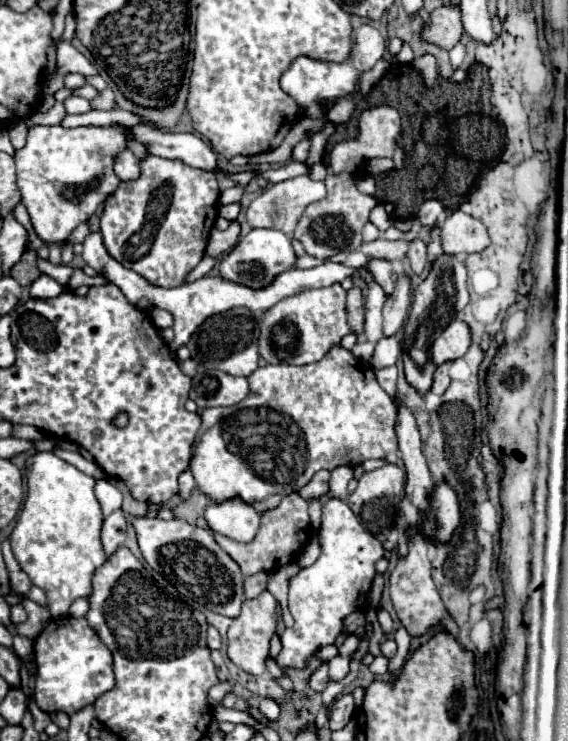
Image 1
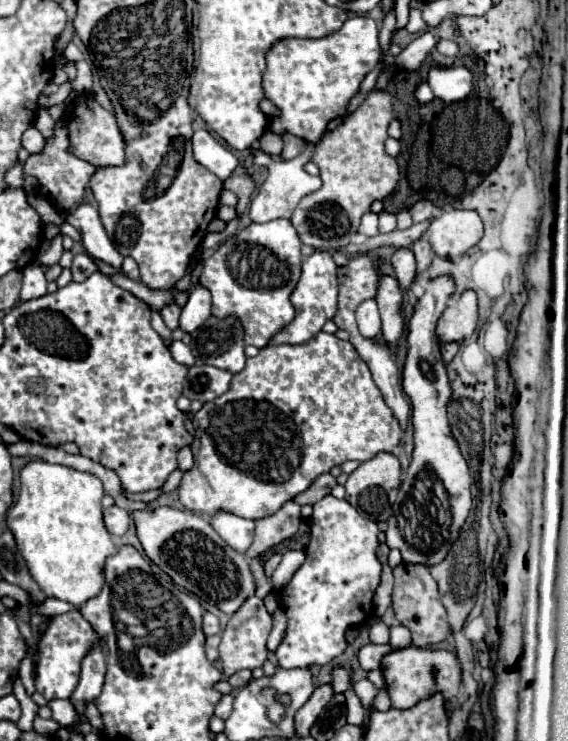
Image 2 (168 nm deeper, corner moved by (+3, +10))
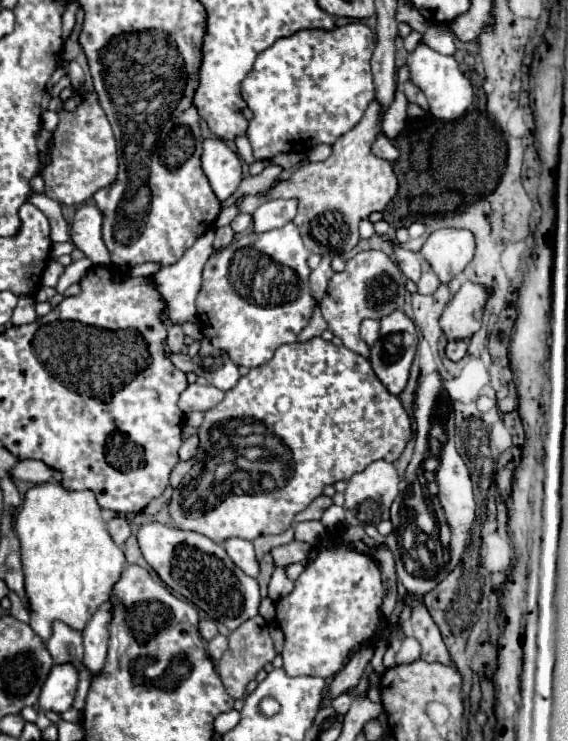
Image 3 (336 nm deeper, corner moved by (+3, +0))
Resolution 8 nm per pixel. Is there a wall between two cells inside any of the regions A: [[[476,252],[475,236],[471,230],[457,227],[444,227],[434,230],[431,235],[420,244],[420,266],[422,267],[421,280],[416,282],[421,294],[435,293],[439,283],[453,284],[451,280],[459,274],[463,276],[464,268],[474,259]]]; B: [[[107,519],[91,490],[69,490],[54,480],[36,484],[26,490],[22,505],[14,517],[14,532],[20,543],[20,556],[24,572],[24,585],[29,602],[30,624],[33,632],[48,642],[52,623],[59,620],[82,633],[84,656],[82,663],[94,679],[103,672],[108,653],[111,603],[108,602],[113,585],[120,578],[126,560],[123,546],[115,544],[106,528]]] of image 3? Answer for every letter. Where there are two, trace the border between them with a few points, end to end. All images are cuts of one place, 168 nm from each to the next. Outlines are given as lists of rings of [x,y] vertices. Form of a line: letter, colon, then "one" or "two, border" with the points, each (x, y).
A: two, border (421, 258), (428, 263), (440, 282)
B: two, border (107, 602), (105, 601), (91, 615), (81, 630), (82, 632)

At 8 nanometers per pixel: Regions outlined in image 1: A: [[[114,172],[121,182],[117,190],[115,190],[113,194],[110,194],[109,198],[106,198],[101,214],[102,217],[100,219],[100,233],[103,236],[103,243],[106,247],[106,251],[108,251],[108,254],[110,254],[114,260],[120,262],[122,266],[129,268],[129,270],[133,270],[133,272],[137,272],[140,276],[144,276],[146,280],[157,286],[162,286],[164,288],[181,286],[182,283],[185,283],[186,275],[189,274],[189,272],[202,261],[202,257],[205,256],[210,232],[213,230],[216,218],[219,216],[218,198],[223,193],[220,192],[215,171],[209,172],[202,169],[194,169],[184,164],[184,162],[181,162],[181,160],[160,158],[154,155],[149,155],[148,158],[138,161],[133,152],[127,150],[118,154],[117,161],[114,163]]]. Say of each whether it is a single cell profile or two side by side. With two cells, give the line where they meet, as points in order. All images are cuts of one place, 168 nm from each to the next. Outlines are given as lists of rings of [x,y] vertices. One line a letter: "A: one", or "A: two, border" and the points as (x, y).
A: two, border (140, 161), (139, 175), (135, 179), (121, 181)

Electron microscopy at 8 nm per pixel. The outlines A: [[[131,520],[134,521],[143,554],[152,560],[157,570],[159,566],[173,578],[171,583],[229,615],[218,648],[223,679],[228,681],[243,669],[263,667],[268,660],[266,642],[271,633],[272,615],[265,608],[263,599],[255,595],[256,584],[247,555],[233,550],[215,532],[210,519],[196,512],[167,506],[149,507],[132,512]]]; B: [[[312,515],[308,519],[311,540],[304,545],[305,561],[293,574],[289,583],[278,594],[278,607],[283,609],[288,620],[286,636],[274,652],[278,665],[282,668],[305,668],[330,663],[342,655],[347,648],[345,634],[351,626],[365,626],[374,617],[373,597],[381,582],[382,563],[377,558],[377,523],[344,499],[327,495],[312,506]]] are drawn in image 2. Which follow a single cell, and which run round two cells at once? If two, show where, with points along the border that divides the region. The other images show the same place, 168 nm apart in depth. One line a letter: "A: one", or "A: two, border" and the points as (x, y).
A: two, border (254, 595), (252, 594), (230, 617)
B: one

